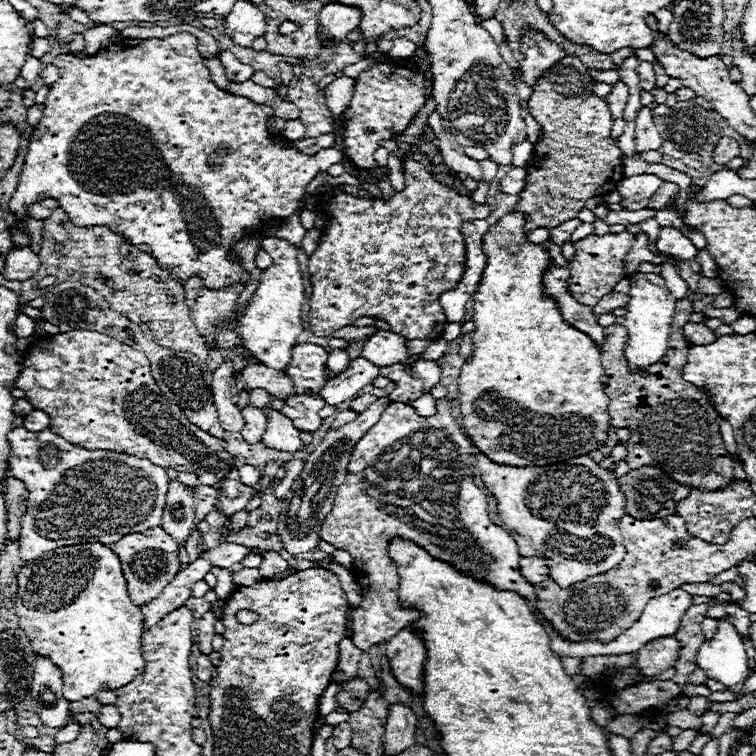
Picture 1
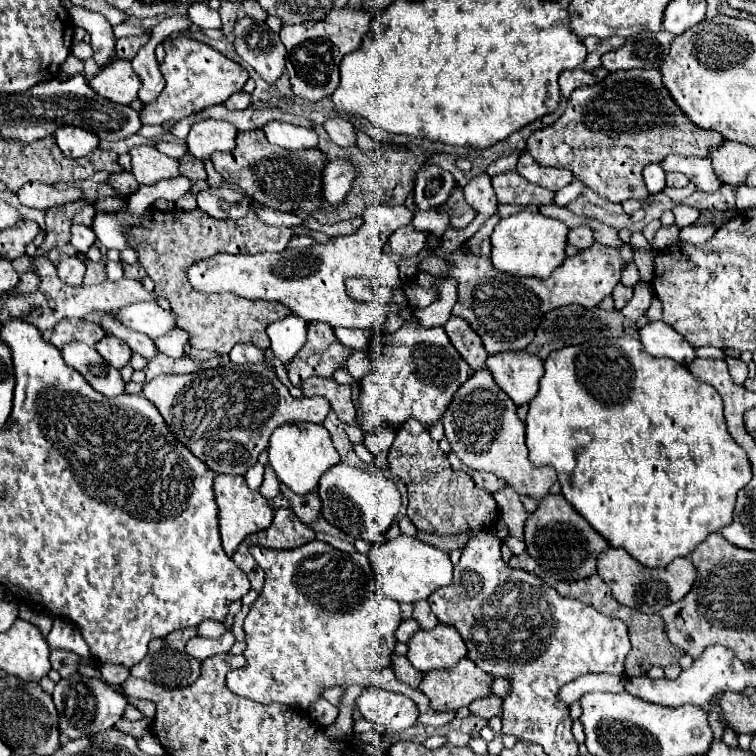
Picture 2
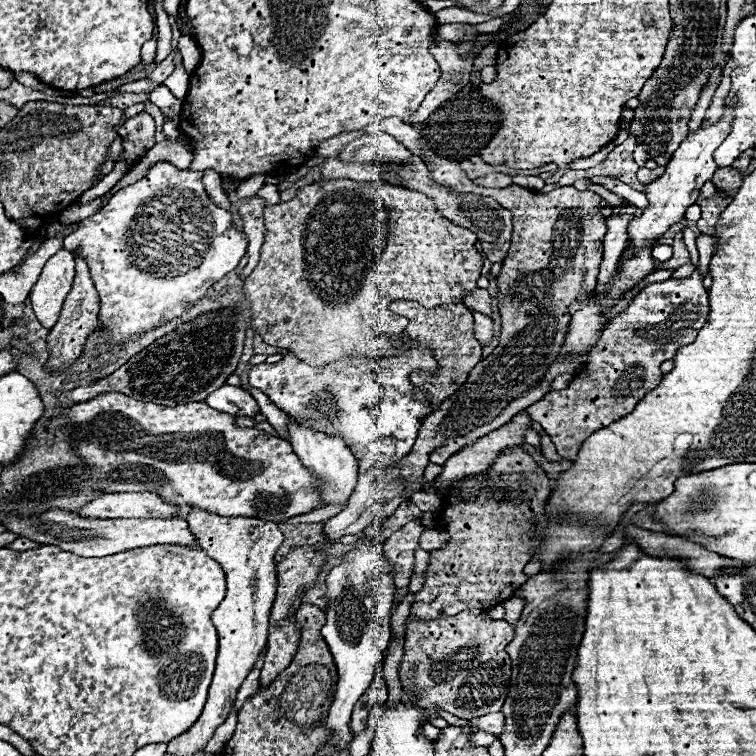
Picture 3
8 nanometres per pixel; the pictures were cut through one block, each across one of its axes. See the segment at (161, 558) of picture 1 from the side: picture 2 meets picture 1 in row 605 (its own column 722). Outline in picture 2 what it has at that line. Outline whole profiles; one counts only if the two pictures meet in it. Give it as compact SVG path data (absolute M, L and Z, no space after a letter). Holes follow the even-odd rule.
M618 70L608 74L602 82L594 86L576 88L572 92L564 114L550 126L536 130L528 138L530 156L542 166L556 166L570 170L588 188L608 198L610 202L624 202L628 198L646 198L648 190L642 186L642 168L652 162L662 162L670 154L682 156L702 156L708 158L712 148L720 148L724 138L718 132L696 128L676 108L670 92L662 84L660 70Z

